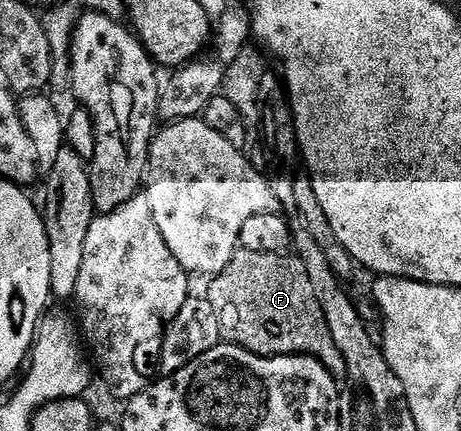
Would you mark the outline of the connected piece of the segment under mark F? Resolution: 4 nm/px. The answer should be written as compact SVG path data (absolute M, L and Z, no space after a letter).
M236 250L230 265L226 265L226 269L222 269L222 273L209 282L212 284L206 291L206 298L210 301L210 305L214 305L214 313L218 313L221 340L235 343L238 347L245 347L255 355L309 355L311 351L323 349L334 362L331 368L333 377L337 381L342 381L346 377L346 361L341 344L336 344L339 343L337 336L332 335L326 325L318 293L314 293L310 273L306 273L306 263L303 258L293 255Z

